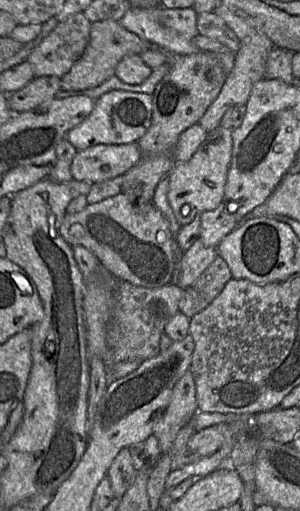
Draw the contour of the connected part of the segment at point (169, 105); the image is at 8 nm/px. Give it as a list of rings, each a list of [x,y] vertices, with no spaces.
[[[199,51],[190,55],[167,54],[169,71],[157,84],[152,93],[152,116],[147,132],[137,141],[143,155],[142,159],[125,172],[121,193],[127,195],[131,183],[145,182],[142,195],[137,204],[152,203],[152,198],[159,181],[168,176],[175,165],[172,150],[180,134],[199,122],[208,107],[219,95],[227,74],[216,53]]]

